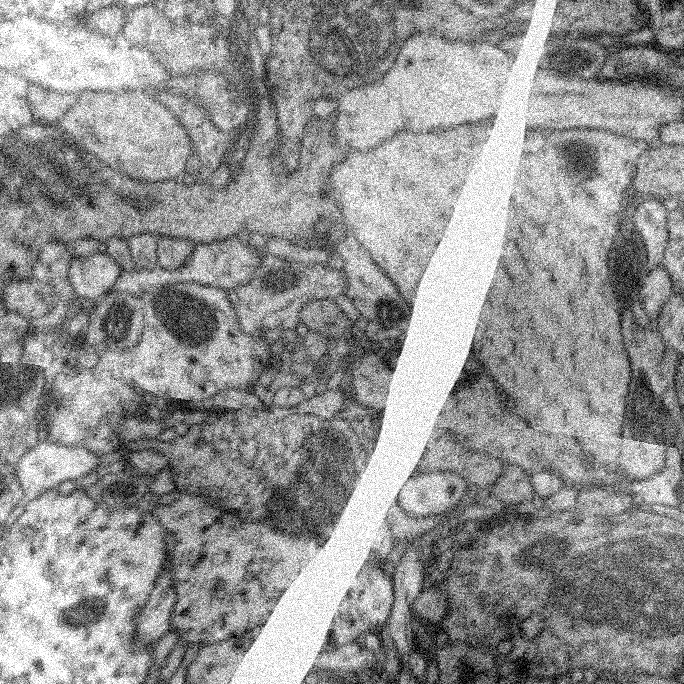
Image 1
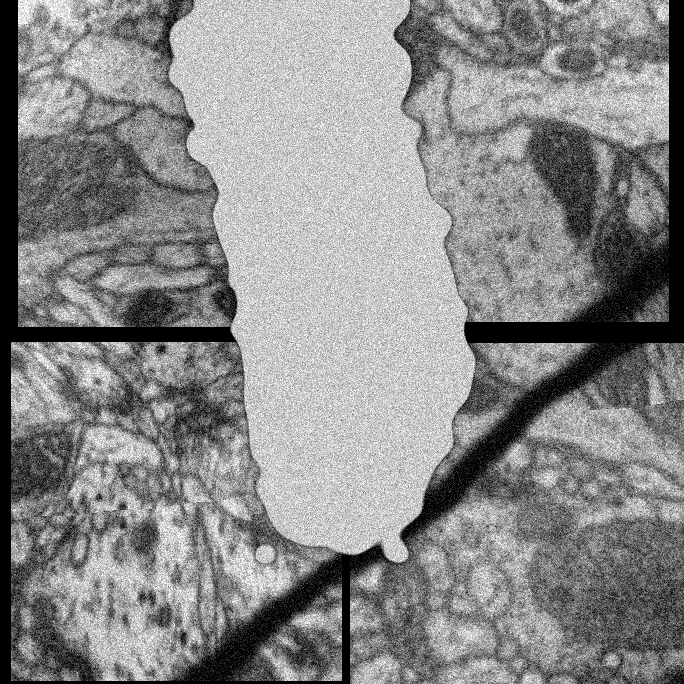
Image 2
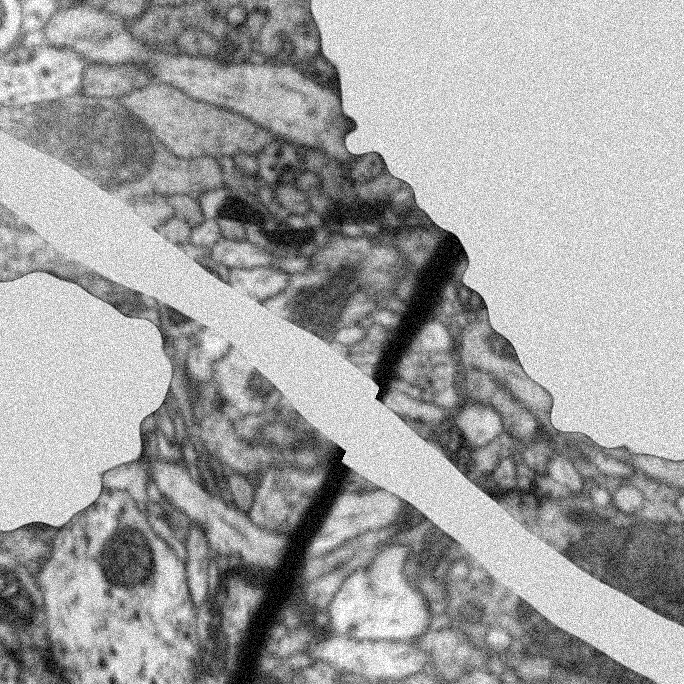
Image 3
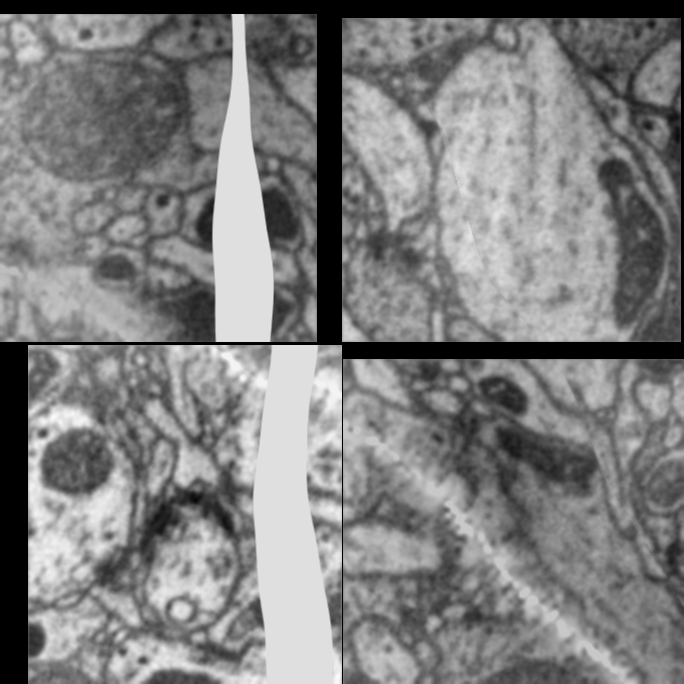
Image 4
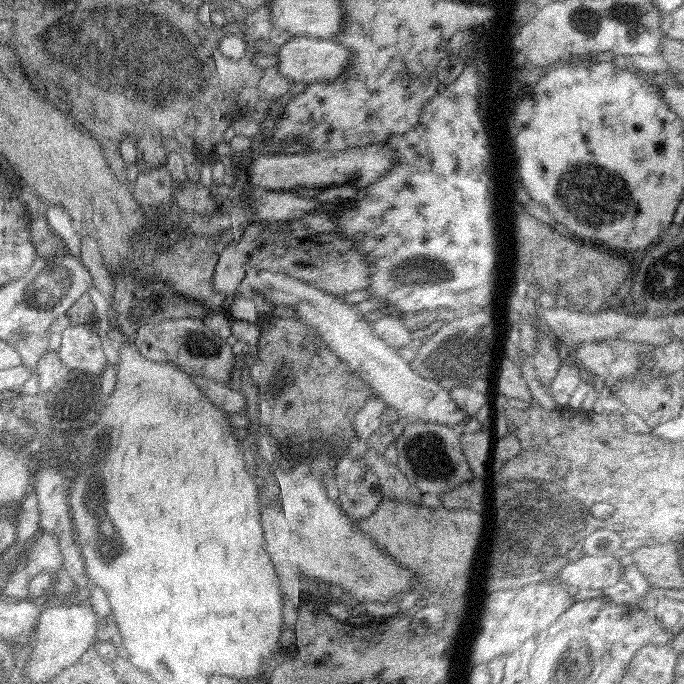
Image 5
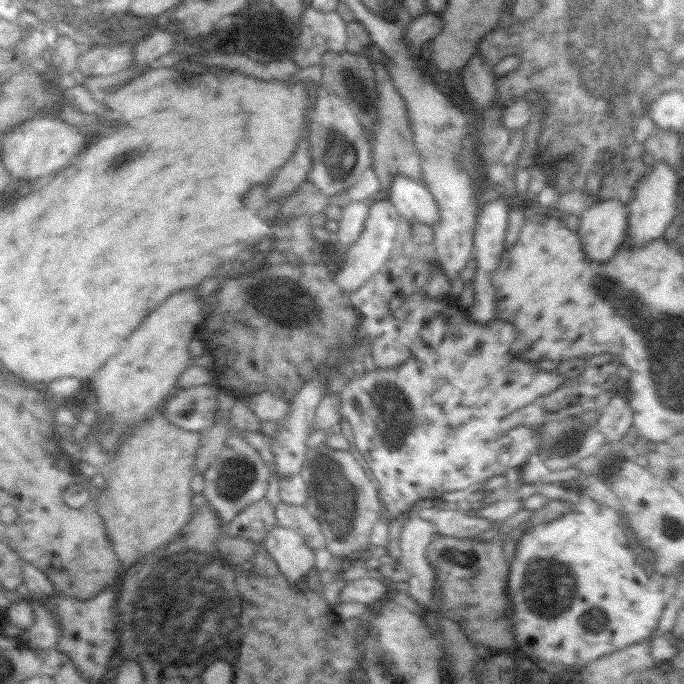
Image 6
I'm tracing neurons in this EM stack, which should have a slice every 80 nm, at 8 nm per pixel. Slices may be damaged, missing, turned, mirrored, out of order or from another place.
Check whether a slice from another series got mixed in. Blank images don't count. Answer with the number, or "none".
none

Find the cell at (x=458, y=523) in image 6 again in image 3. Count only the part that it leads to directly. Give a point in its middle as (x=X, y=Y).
(x=198, y=547)

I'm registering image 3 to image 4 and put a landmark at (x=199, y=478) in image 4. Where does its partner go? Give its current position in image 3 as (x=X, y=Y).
(x=240, y=550)

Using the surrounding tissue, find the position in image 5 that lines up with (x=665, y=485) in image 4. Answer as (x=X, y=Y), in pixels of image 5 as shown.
(x=51, y=284)

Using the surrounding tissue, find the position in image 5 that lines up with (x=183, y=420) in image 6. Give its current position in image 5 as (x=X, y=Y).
(x=365, y=502)

